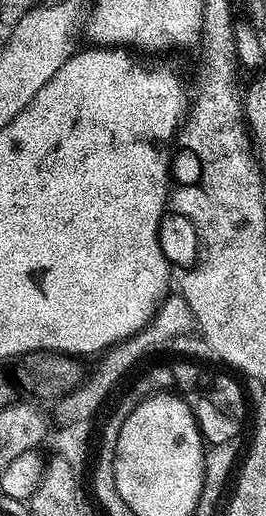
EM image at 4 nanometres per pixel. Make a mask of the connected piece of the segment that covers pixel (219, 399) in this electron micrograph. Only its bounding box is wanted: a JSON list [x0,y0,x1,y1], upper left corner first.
[171,361,244,445]

